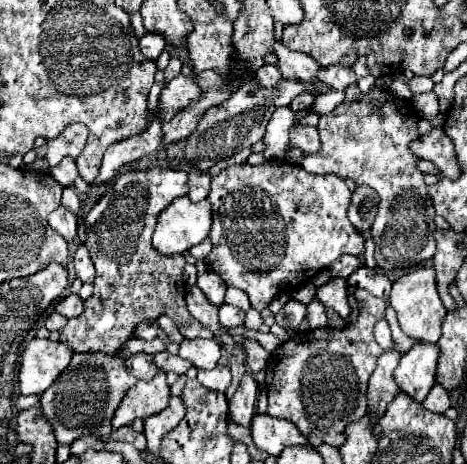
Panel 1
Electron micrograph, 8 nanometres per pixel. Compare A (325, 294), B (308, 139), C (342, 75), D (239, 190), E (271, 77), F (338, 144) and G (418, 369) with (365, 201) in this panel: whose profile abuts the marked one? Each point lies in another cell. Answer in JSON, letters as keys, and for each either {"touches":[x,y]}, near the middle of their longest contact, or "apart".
{"A":"apart","B":"apart","C":"apart","D":{"touches":[348,217]},"E":"apart","F":{"touches":[378,198]},"G":"apart"}

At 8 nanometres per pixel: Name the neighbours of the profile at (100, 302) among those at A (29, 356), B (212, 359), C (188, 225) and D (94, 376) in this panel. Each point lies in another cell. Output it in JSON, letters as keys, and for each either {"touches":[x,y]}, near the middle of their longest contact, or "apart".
{"A":{"touches":[68,344]},"B":{"touches":[198,337]},"C":{"touches":[154,229]},"D":{"touches":[97,351]}}

